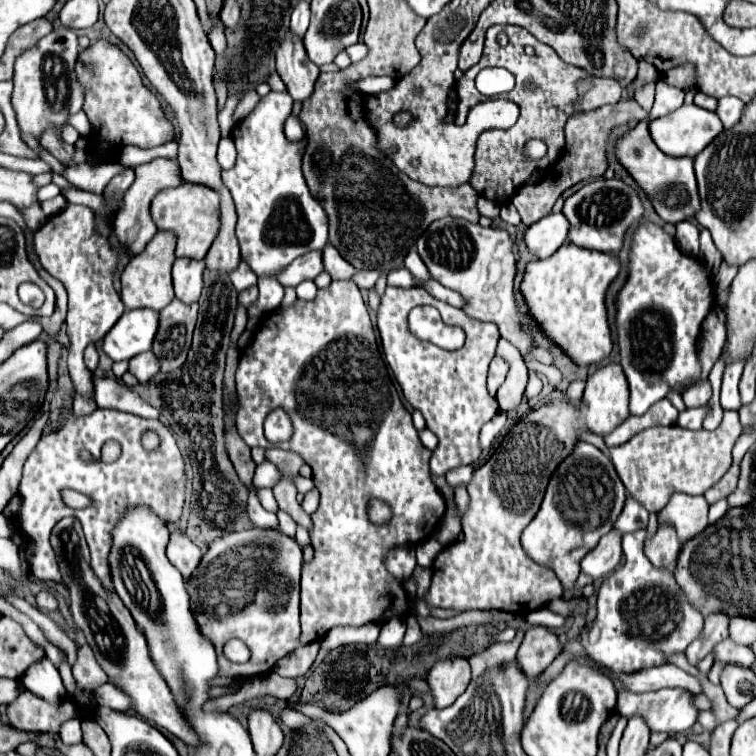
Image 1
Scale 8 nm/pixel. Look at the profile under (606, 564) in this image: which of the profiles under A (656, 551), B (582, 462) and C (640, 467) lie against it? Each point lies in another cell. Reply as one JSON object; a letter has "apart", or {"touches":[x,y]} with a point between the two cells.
{"A":"apart","B":{"touches":[593,548]},"C":"apart"}

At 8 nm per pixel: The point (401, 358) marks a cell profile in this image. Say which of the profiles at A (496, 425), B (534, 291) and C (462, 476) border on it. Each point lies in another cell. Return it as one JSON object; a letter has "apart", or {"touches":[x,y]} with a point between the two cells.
{"A":{"touches":[481,430]},"B":"apart","C":{"touches":[458,466]}}

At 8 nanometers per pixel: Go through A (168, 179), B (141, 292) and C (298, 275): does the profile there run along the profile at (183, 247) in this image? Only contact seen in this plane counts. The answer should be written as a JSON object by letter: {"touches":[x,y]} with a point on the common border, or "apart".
{"A":{"touches":[152,199]},"B":{"touches":[175,239]},"C":"apart"}

